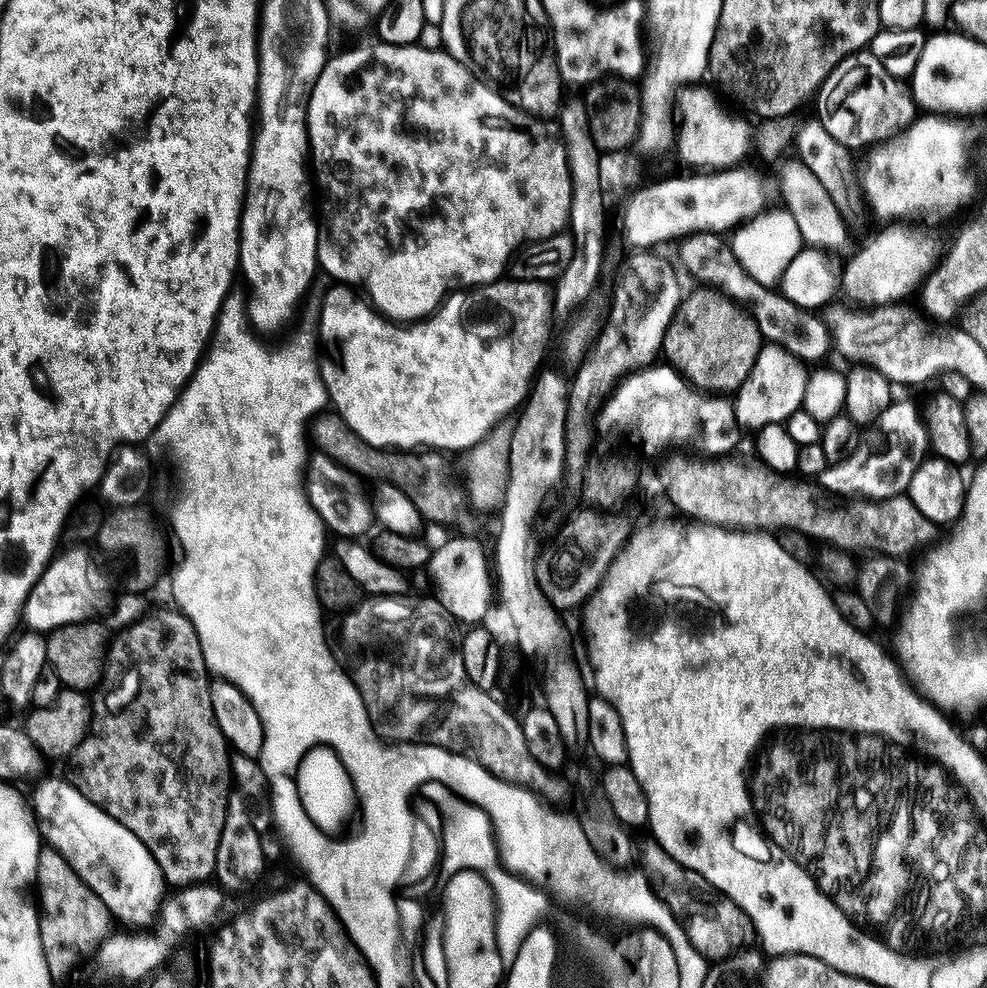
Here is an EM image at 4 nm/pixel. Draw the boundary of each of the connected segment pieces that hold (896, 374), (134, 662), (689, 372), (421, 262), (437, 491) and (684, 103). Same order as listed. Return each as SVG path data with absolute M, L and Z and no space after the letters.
M829 303L822 312L822 319L832 333L833 347L837 353L856 360L852 362L878 370L896 386L904 383L922 384L933 376L934 354L924 346L930 334L926 329L919 328L918 318L912 311L904 311L903 303L879 305L875 309L876 316L856 308L860 306L844 304Z
M172 606L160 608L157 612L149 611L125 627L118 636L120 637L117 640L115 637L111 641L111 663L107 665L102 677L103 687L108 687L108 693L104 696L104 704L95 705L84 741L72 751L70 780L90 802L96 803L106 814L126 826L127 830L130 830L142 842L142 845L146 846L146 850L153 855L155 862L158 862L158 866L161 867L164 879L169 885L199 884L207 881L216 870L218 838L222 838L222 822L226 822L226 806L230 795L228 784L230 788L232 780L228 739L224 737L222 730L218 730L218 722L214 718L214 706L210 706L212 685L208 667L202 658L202 646L198 642L198 634L194 634L194 626L190 618L186 618L183 612Z
M700 286L697 289L697 292L692 292L689 296L687 293L676 307L674 318L664 335L663 359L671 364L689 385L697 389L715 390L720 394L735 393L746 382L758 358L762 347L760 331L751 314L727 294L707 286Z
M376 42L373 48L348 48L345 52L329 55L322 74L314 82L308 96L308 150L314 184L318 189L318 250L317 265L333 276L340 286L359 290L373 308L390 320L415 322L431 316L453 290L461 286L491 284L505 275L508 259L516 247L544 240L563 231L571 214L571 172L567 150L559 131L547 119L532 116L514 107L491 84L485 84L462 62L440 48L423 48L420 43L385 44Z
M338 414L324 415L317 415L310 424L310 440L314 448L316 443L317 453L331 458L351 473L361 472L364 476L373 476L376 482L387 482L399 488L407 494L410 502L414 502L414 506L418 506L425 521L448 524L455 518L456 511L460 508L456 501L456 484L448 473L448 464L443 460L445 457L439 451L424 450L419 454L401 454L396 450L375 448L364 442Z
M688 85L676 95L676 146L679 158L696 170L725 170L739 165L751 150L754 128L742 118L728 114L705 85Z

